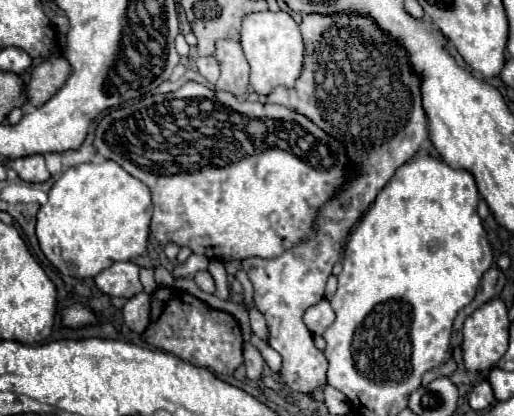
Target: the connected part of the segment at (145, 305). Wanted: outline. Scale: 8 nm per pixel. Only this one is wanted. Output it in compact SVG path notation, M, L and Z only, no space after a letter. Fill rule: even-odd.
M138 293L134 295L122 309L124 323L138 335L142 335L150 323L150 295Z

